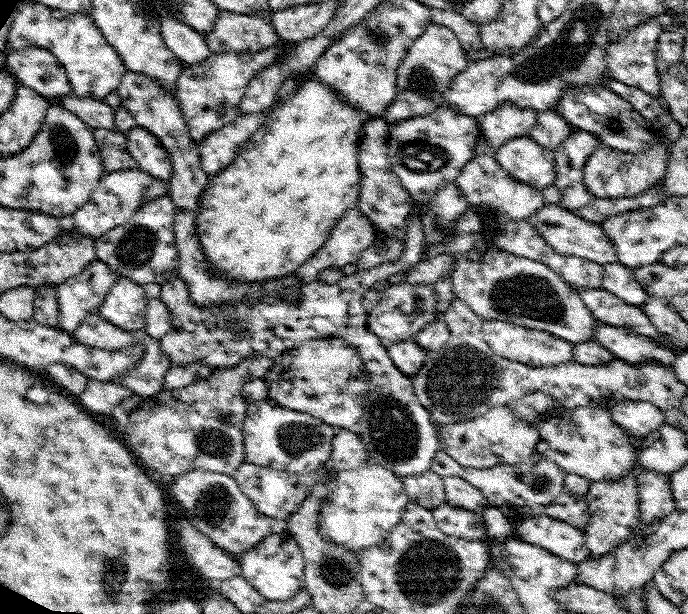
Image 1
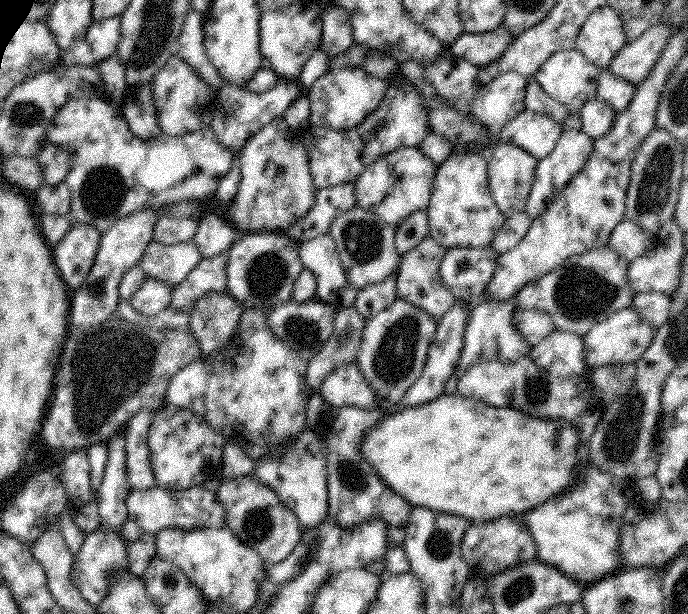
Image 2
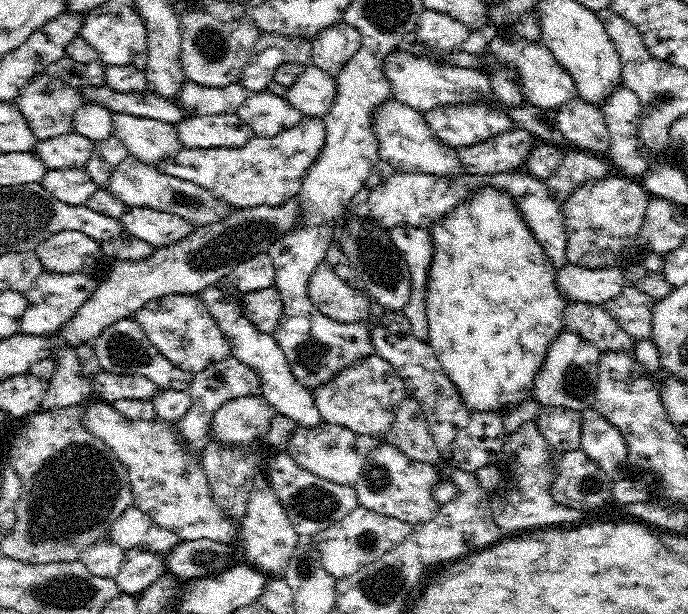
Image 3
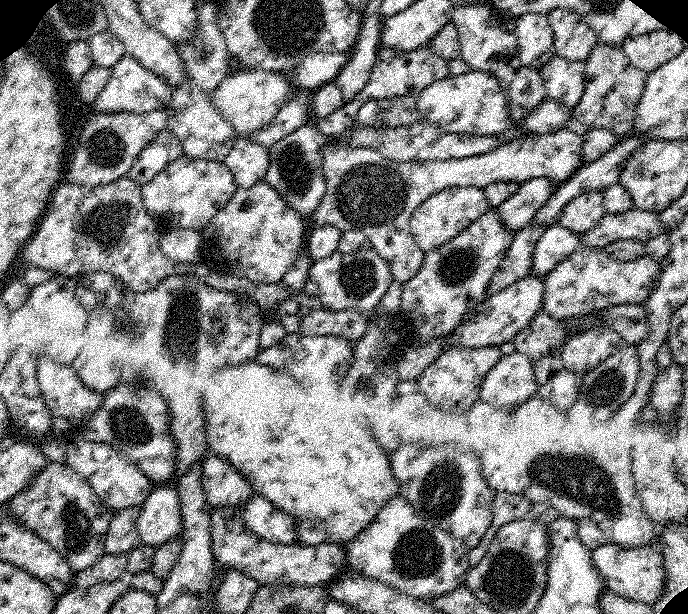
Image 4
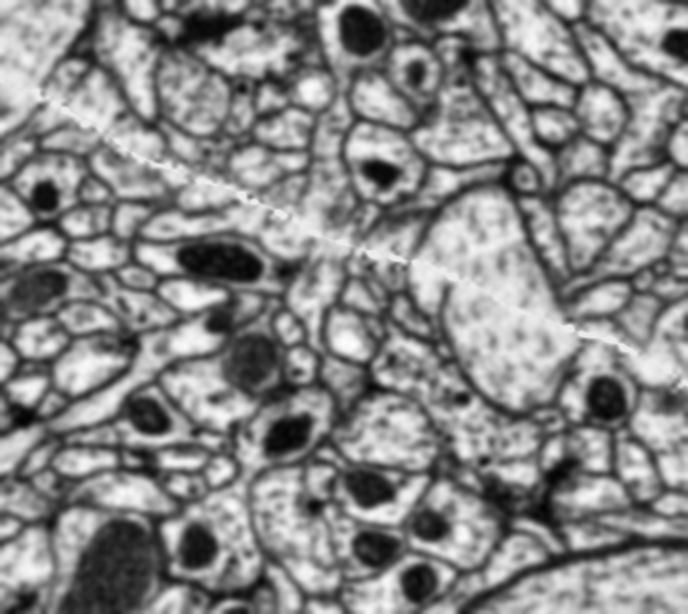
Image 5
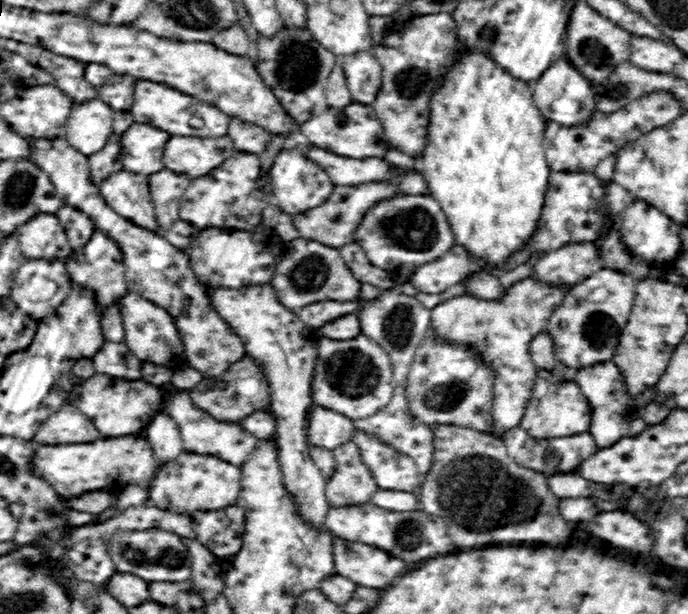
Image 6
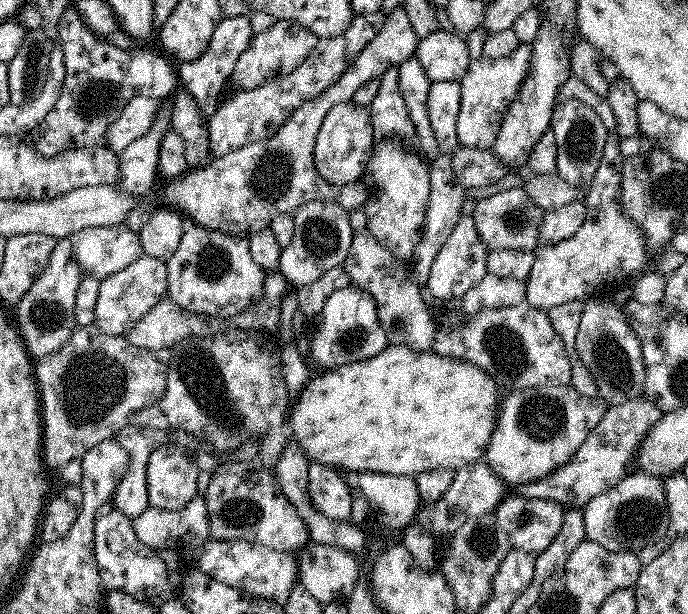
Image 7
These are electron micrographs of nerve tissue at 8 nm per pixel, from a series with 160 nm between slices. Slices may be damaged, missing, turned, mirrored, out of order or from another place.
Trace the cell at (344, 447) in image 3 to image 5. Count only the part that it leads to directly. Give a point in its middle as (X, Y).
(373, 496)

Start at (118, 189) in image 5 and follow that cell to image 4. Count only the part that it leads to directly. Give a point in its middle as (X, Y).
(633, 224)

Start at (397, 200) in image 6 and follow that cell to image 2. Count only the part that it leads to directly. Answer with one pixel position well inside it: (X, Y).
(395, 344)

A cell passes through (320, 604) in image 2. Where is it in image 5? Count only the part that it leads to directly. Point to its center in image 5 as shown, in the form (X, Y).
(609, 298)

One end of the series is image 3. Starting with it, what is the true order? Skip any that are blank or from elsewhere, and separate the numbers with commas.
3, 5, 1, 4, 7, 6, 2

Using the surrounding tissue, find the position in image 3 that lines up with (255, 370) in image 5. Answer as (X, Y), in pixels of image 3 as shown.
(226, 314)

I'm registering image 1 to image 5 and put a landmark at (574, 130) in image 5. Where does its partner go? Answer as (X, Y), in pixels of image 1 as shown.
(259, 25)

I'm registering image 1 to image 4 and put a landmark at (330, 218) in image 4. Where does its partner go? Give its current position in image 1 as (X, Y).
(412, 374)

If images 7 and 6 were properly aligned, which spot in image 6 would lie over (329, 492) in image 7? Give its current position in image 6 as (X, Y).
(575, 251)

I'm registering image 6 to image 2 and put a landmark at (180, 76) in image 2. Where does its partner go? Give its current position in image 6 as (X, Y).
(180, 503)

